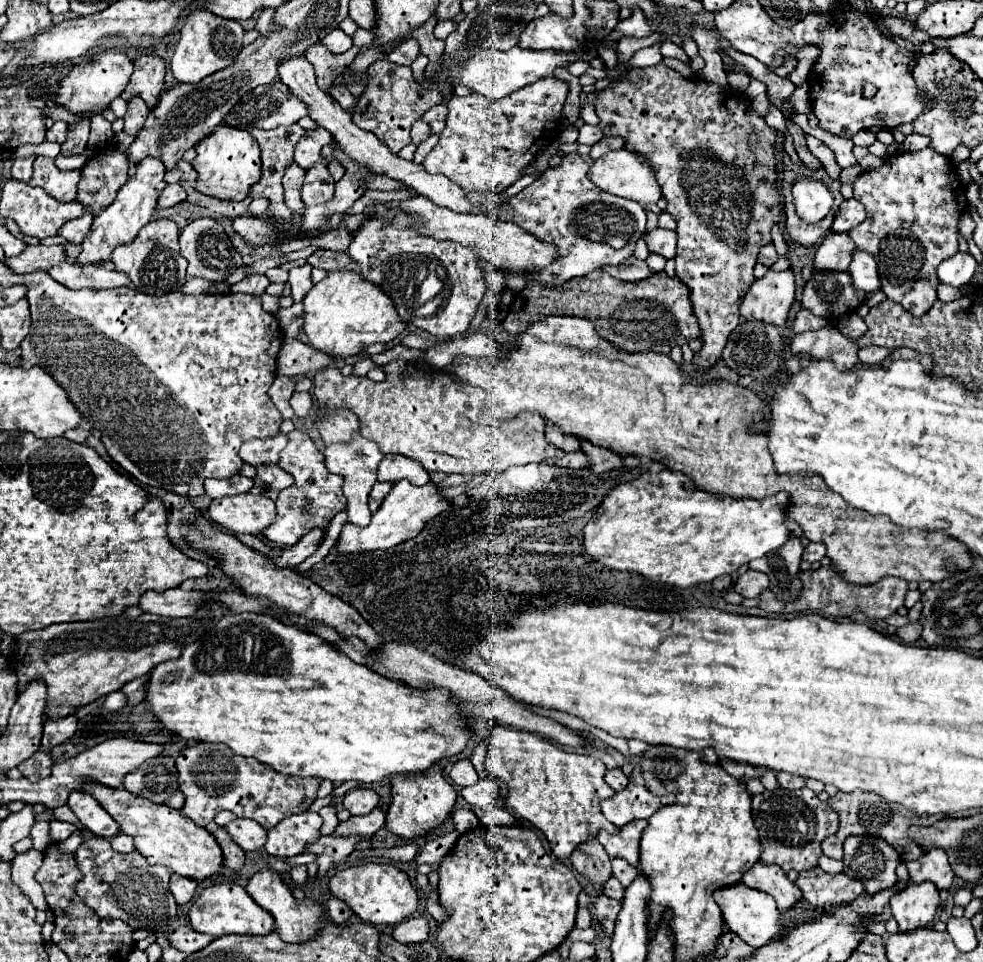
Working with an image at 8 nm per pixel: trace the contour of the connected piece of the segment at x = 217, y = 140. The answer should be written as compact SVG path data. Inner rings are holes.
M229 125L217 127L211 135L201 139L195 145L197 157L193 159L193 169L199 173L195 189L203 195L211 195L217 199L231 199L241 201L247 197L249 187L259 181L261 177L261 159L259 159L259 145L245 129L235 129Z

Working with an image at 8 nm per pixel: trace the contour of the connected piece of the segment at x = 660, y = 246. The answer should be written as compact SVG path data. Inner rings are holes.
M657 227L657 229L653 229L653 231L647 231L647 233L643 235L643 239L645 239L649 251L659 253L659 255L663 255L663 257L667 257L667 259L675 257L675 247L677 247L677 233L675 233L675 231Z

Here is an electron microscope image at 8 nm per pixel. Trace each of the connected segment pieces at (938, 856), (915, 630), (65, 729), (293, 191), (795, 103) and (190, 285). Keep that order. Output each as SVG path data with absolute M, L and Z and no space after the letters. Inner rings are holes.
M929 849L923 857L915 859L913 863L905 863L905 865L909 869L913 883L931 881L937 885L937 889L949 889L955 877L945 851L941 849Z
M909 623L909 625L901 627L901 629L897 629L897 637L901 641L905 641L905 643L913 643L913 641L917 641L921 637L921 625L919 623Z
M67 715L61 719L45 719L43 727L43 749L51 749L63 741L67 741L77 729L77 715Z
M293 163L283 177L285 187L285 203L293 213L301 213L305 209L305 203L301 203L301 179L305 179L305 171Z
M803 83L801 87L797 87L795 93L789 97L787 103L793 107L795 113L805 113L807 117L813 115L811 107L809 107L809 85L807 83Z
M191 277L191 279L187 279L187 283L181 287L181 293L185 293L185 295L199 295L199 293L209 293L209 287L211 287L211 281L205 281L205 279Z

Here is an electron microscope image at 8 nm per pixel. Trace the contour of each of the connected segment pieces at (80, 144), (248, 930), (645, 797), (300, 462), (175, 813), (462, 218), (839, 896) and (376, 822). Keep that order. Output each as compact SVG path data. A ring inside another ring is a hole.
M81 117L79 123L73 123L69 125L69 131L67 131L67 141L61 145L61 153L69 155L69 153L81 153L85 147L87 147L87 137L89 137L89 117Z
M217 883L205 887L197 901L189 909L189 921L195 931L209 933L213 937L229 935L229 933L243 933L243 935L265 935L275 929L275 919L263 907L253 903L251 895L237 883Z
M629 783L623 791L601 801L601 811L613 825L623 827L625 823L635 819L649 819L663 805L669 805L673 801L675 801L673 795L655 797L653 793L647 791L645 785Z
M291 431L287 447L281 451L279 467L295 477L295 483L283 489L277 497L277 519L271 527L263 531L263 535L279 547L295 545L305 533L309 533L317 525L327 525L337 511L347 505L347 499L341 491L343 479L341 475L333 475L327 471L323 463L323 455L317 451L315 443L303 431Z
M85 781L81 791L93 795L101 803L101 807L119 823L119 831L135 839L135 849L147 859L147 863L165 865L173 873L197 881L219 873L223 863L223 851L219 843L211 833L207 833L205 827L199 827L191 819L185 819L179 809L149 803L149 799L129 795L129 791L125 789L111 789L99 785L97 781Z
M421 195L401 201L399 205L403 211L425 221L425 227L421 229L423 235L431 235L433 239L451 239L451 241L465 243L465 245L475 245L479 249L481 259L485 259L485 261L493 263L495 267L501 267L501 271L505 271L507 288L515 293L522 291L527 284L529 271L525 271L525 269L529 269L529 267L545 269L557 261L557 247L553 247L553 243L537 241L537 237L529 235L529 231L521 231L521 227L517 227L515 223L509 223L509 221L495 221L493 215L457 213L447 207L439 207L439 205L431 203L431 199L425 199Z
M821 867L801 871L795 885L815 909L831 909L851 903L863 893L863 885L845 873L825 873Z
M375 809L367 817L351 817L339 823L333 831L337 837L373 837L385 823L385 811Z

